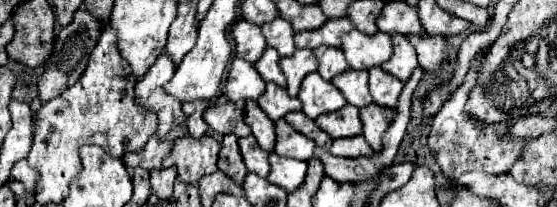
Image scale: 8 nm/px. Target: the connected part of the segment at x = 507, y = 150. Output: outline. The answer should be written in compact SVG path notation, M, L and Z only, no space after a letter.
M482 58L474 60L470 72L466 74L462 88L458 88L450 96L450 100L432 118L432 124L430 124L428 148L434 154L440 170L448 178L456 178L456 176L462 176L464 172L472 172L472 170L480 170L486 174L506 174L506 172L510 172L510 168L518 160L518 148L522 148L518 144L518 140L510 140L510 142L504 140L506 132L510 130L508 122L482 124L482 122L476 122L464 114L464 106L468 102L468 94L470 94L472 86L476 84L476 72L480 70L480 64L482 64Z

